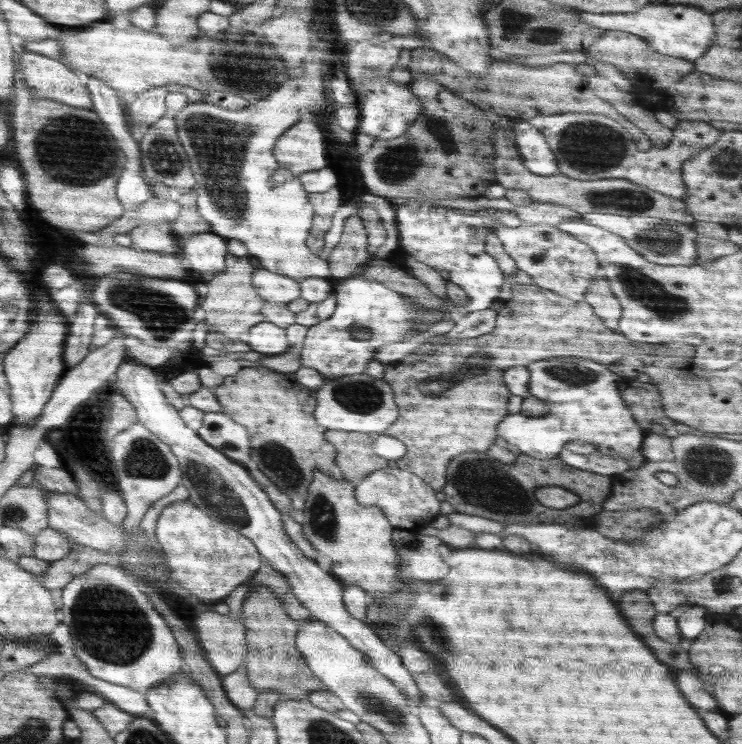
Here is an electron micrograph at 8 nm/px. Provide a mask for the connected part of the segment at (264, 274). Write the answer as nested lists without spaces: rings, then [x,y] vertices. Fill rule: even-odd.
[[[262,268],[262,270],[256,270],[252,276],[256,294],[265,301],[274,304],[289,304],[292,300],[298,299],[301,294],[298,280],[276,274],[276,271]]]

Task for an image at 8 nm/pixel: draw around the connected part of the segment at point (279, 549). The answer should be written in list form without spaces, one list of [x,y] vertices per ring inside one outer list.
[[[124,360],[118,366],[114,381],[109,386],[124,398],[128,398],[128,402],[135,408],[137,420],[170,447],[178,459],[182,471],[180,484],[188,489],[188,499],[200,510],[204,510],[204,514],[208,514],[210,518],[228,524],[232,530],[242,532],[246,538],[253,541],[258,552],[267,558],[278,574],[286,575],[291,592],[312,616],[347,638],[349,643],[363,652],[385,677],[395,682],[395,685],[407,696],[409,705],[418,706],[424,696],[417,687],[412,673],[402,664],[393,650],[390,650],[370,628],[366,628],[364,620],[354,618],[346,610],[343,601],[344,586],[338,584],[332,574],[321,569],[316,560],[306,558],[288,538],[281,521],[283,514],[270,502],[264,489],[248,474],[248,468],[242,468],[236,461],[220,454],[216,448],[198,437],[197,432],[190,430],[184,424],[178,416],[178,410],[172,408],[166,402],[164,394],[158,390],[156,370],[132,360]]]

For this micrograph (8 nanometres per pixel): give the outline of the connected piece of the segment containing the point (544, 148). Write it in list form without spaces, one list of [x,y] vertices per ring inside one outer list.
[[[516,121],[513,127],[515,145],[523,158],[523,165],[539,175],[558,174],[557,162],[544,135],[528,121]]]

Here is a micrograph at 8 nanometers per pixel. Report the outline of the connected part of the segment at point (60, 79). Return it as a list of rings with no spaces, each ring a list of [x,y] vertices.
[[[24,50],[19,54],[18,70],[36,97],[78,108],[92,108],[88,88],[82,86],[82,80],[74,72],[66,70],[58,60]]]

